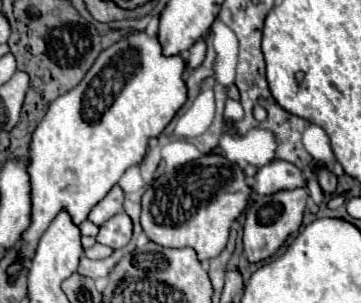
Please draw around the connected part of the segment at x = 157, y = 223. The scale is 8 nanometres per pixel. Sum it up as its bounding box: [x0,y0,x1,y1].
[140,153,252,261]

